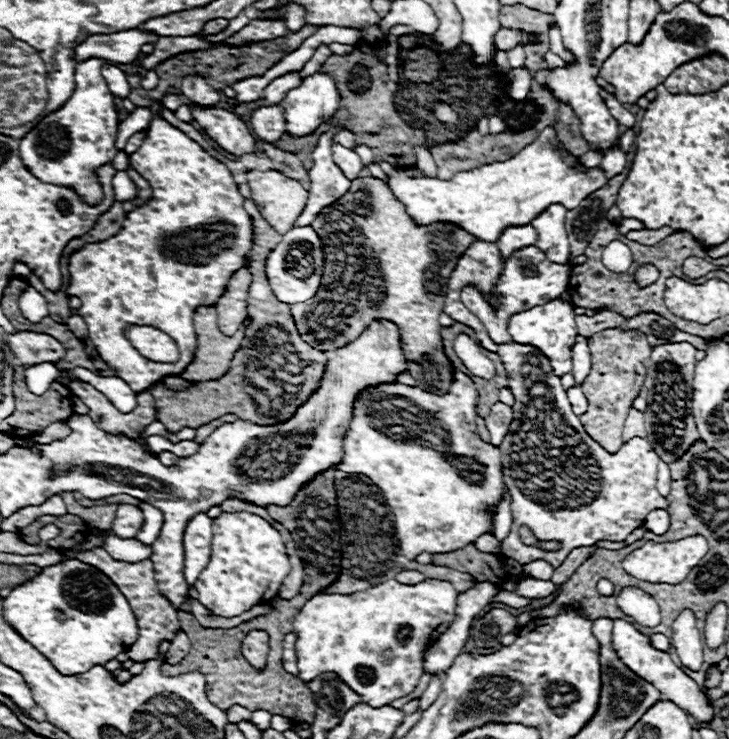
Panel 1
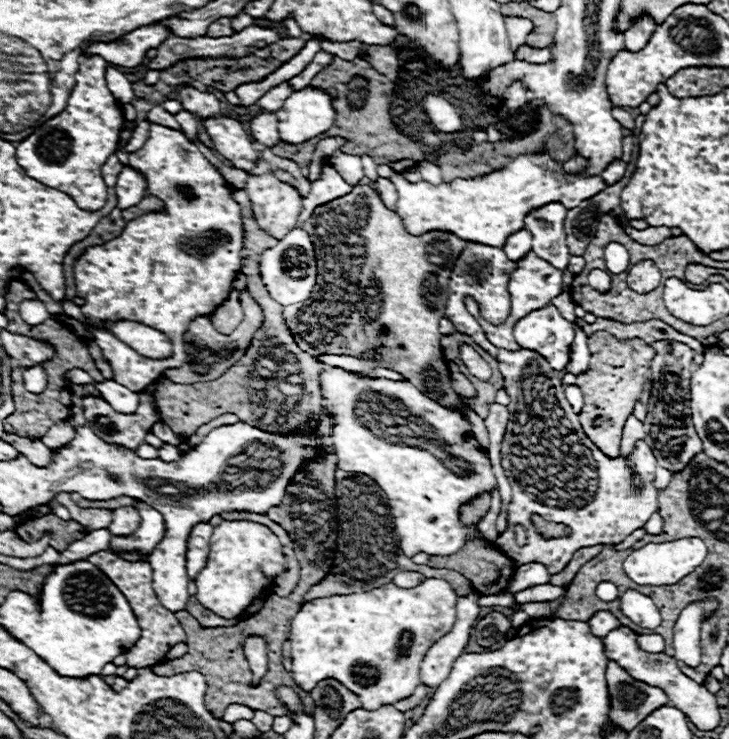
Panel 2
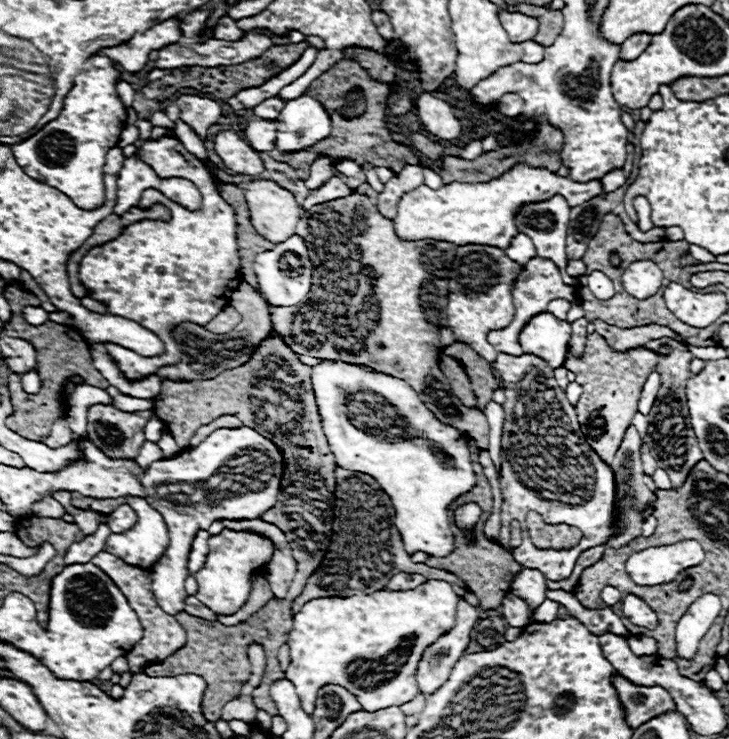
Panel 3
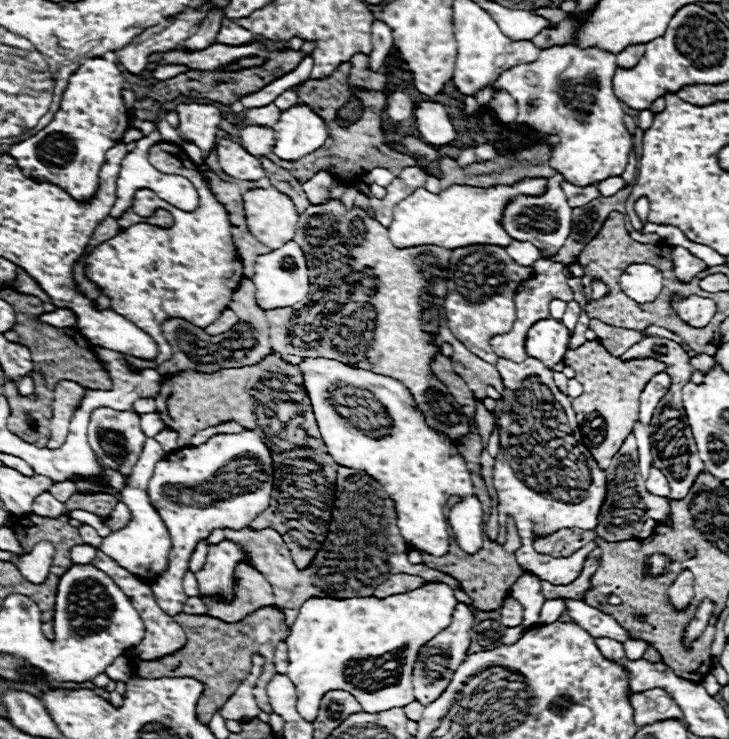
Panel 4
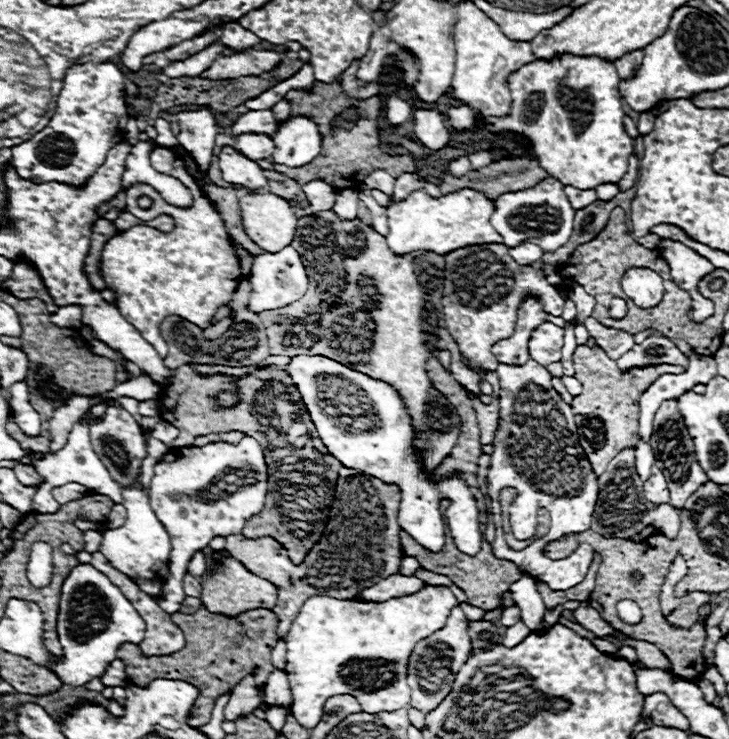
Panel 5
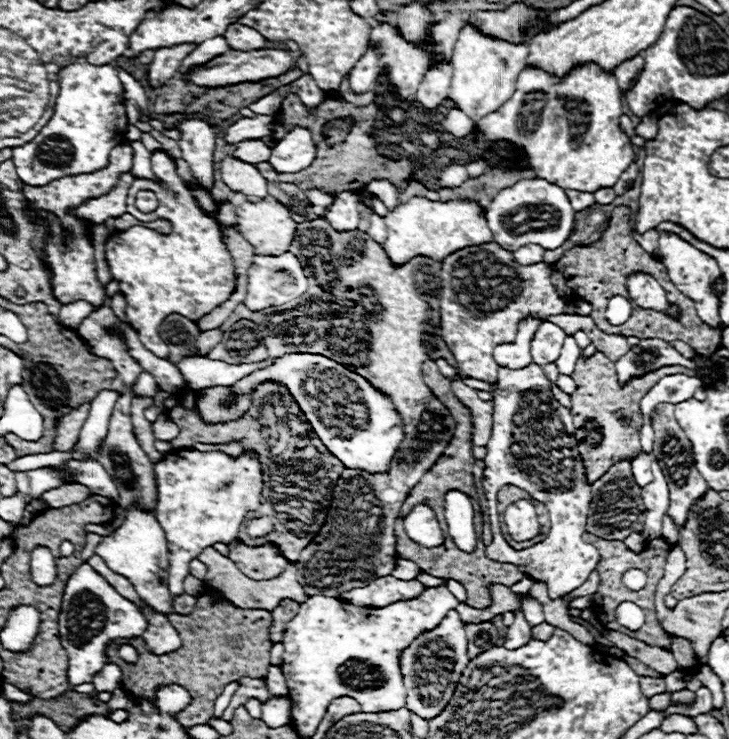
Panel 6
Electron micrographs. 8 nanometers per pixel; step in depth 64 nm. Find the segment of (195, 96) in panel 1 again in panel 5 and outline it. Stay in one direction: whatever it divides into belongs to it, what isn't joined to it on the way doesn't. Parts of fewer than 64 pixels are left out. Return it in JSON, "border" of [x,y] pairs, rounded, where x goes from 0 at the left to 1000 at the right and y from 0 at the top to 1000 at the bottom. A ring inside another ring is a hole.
{"border":[[[285,146],[274,149],[250,149],[241,154],[247,168],[244,192],[266,214],[277,235],[285,235],[294,189],[299,181],[296,162]]]}

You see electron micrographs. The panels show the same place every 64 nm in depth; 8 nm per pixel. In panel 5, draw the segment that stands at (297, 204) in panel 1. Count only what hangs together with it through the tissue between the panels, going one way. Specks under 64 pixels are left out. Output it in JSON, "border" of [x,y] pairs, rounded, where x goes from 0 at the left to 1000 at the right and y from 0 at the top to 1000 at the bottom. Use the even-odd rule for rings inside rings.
{"border":[[[370,260],[335,265],[329,292],[340,322],[362,341],[384,341],[403,322],[406,292],[398,276]]]}

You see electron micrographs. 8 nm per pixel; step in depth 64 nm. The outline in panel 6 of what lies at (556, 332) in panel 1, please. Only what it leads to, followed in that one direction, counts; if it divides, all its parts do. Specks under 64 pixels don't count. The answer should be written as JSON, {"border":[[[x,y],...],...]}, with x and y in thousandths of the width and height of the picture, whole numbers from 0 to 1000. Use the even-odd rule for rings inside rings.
{"border":[[[757,436],[741,438],[741,444],[730,457],[730,487],[741,495],[760,490],[768,482],[774,457],[776,457],[776,449],[768,441]]]}

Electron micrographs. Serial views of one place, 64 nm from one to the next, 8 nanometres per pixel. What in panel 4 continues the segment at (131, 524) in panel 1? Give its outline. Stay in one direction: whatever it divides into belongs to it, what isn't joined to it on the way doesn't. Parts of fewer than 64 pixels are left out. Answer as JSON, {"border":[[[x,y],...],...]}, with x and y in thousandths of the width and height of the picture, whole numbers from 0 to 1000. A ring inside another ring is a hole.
{"border":[[[162,679],[162,682],[156,685],[156,690],[151,693],[151,698],[148,698],[148,712],[151,712],[154,717],[165,717],[165,714],[170,714],[176,706],[178,706],[178,690],[176,690],[176,685],[170,685],[167,679]]]}

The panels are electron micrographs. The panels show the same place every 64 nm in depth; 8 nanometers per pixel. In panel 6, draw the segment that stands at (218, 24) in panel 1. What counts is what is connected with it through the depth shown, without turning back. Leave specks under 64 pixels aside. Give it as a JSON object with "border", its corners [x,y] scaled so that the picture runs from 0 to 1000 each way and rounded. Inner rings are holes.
{"border":[[[326,30],[313,35],[307,51],[321,68],[357,68],[365,62],[365,51],[357,43],[343,41],[340,35],[332,35]]]}

